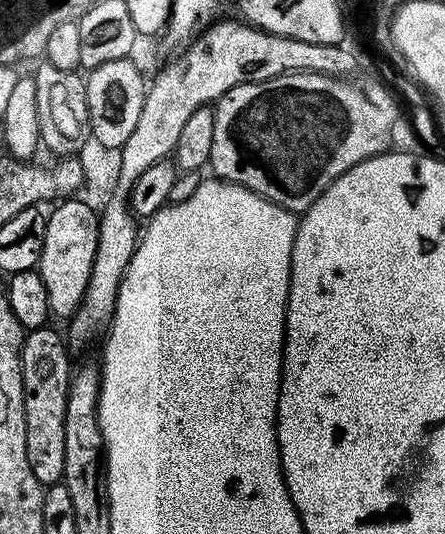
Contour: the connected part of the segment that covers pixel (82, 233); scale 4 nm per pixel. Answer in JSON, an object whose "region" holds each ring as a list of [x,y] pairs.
{"region":[[[67,198],[57,204],[59,207],[54,212],[46,215],[44,249],[36,270],[42,274],[48,289],[50,314],[55,320],[68,321],[76,313],[86,292],[88,277],[92,277],[92,265],[96,261],[100,215],[80,198]]]}

